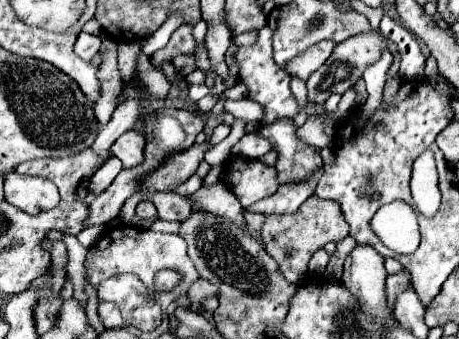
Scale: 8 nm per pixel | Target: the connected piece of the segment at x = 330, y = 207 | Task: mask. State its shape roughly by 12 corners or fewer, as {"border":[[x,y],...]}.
{"border":[[312,194],[294,214],[266,214],[264,246],[288,282],[348,236],[334,200]]}

